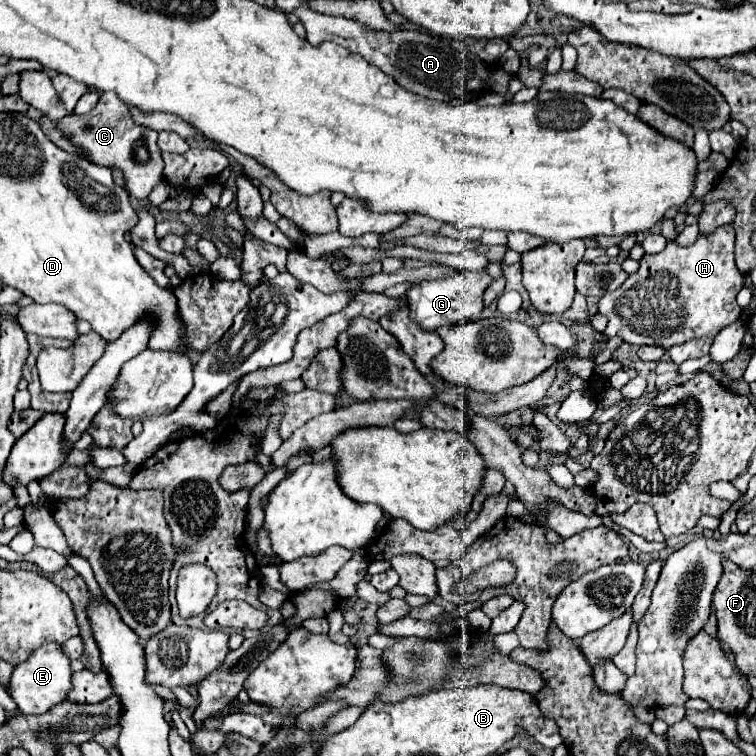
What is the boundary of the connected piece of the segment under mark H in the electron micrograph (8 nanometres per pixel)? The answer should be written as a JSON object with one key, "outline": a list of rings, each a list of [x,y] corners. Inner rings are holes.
{"outline":[[[721,226],[709,236],[699,236],[697,242],[689,248],[667,242],[665,250],[661,250],[659,254],[645,254],[641,258],[639,270],[631,274],[615,292],[605,294],[599,300],[599,312],[609,320],[605,336],[619,336],[635,346],[661,346],[663,350],[701,336],[715,338],[725,326],[733,324],[741,316],[741,308],[737,306],[735,296],[743,286],[743,278],[739,278],[739,268],[733,260],[733,240],[733,226]]]}

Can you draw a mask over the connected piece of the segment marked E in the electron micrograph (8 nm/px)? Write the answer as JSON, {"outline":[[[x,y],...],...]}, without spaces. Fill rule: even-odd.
{"outline":[[[45,642],[41,648],[29,656],[27,662],[19,664],[11,676],[11,698],[17,702],[19,712],[23,714],[45,714],[49,708],[61,704],[69,696],[71,688],[71,660],[63,652],[63,646],[57,642]]]}

